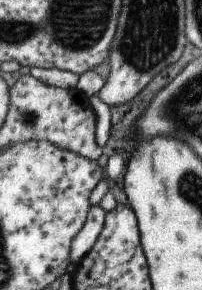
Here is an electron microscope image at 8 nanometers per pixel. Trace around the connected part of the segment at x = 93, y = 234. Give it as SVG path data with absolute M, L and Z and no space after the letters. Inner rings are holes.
M91 206L89 208L83 227L71 240L69 246L70 263L81 260L91 249L103 227L105 214L99 206Z

